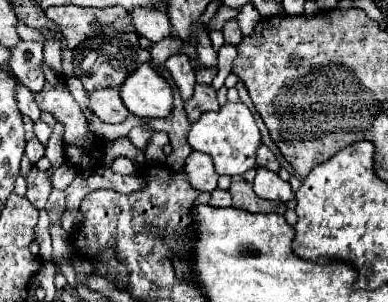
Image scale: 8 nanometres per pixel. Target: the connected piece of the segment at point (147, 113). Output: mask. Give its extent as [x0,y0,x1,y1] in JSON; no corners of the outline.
[119,64,173,118]

